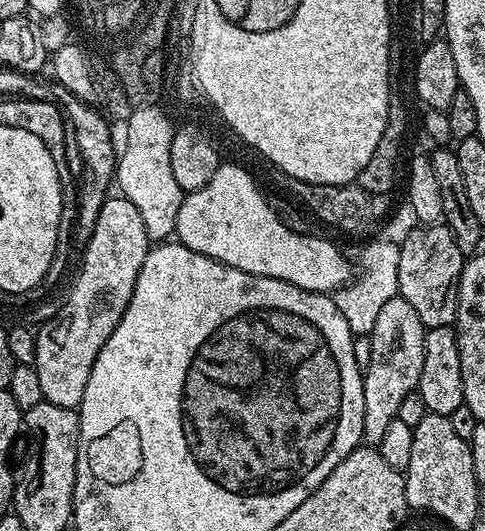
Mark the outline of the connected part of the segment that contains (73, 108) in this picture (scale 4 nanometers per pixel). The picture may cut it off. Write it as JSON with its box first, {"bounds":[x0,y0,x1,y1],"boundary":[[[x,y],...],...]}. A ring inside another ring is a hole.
{"bounds":[53,87,119,247],"boundary":[[[67,87],[53,89],[57,97],[61,97],[58,106],[67,118],[68,128],[71,130],[71,141],[75,146],[75,153],[81,156],[81,169],[79,165],[79,188],[77,190],[77,223],[75,228],[75,241],[83,247],[91,239],[95,231],[95,219],[99,219],[99,207],[103,207],[105,198],[110,196],[111,186],[117,176],[117,159],[119,156],[118,142],[113,142],[113,133],[109,130],[110,122],[106,114],[87,101],[80,101]]]}

